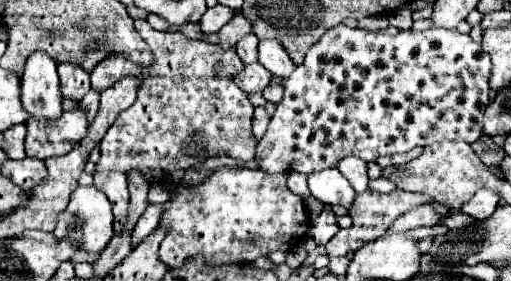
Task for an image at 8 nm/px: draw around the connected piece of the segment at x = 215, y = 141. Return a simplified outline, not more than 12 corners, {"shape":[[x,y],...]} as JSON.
{"shape":[[134,26],[152,68],[108,56],[92,90],[140,78],[96,170],[162,184],[252,160],[236,50]]}

